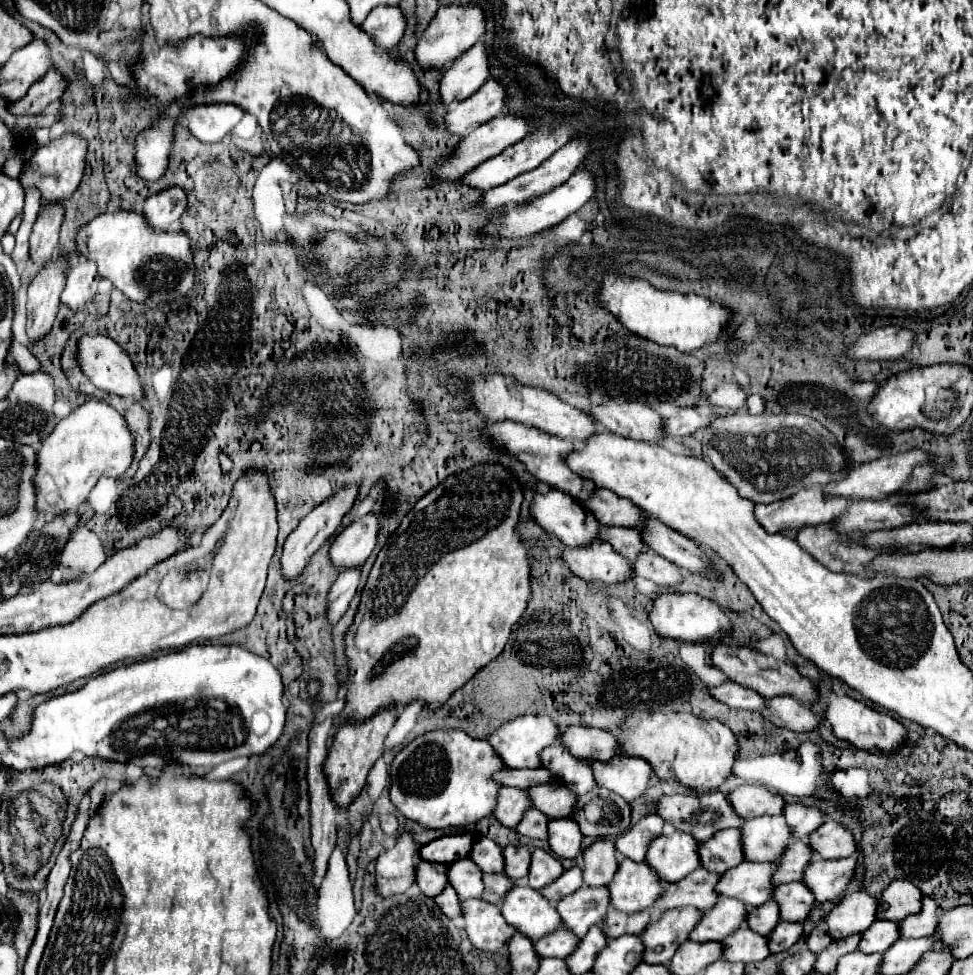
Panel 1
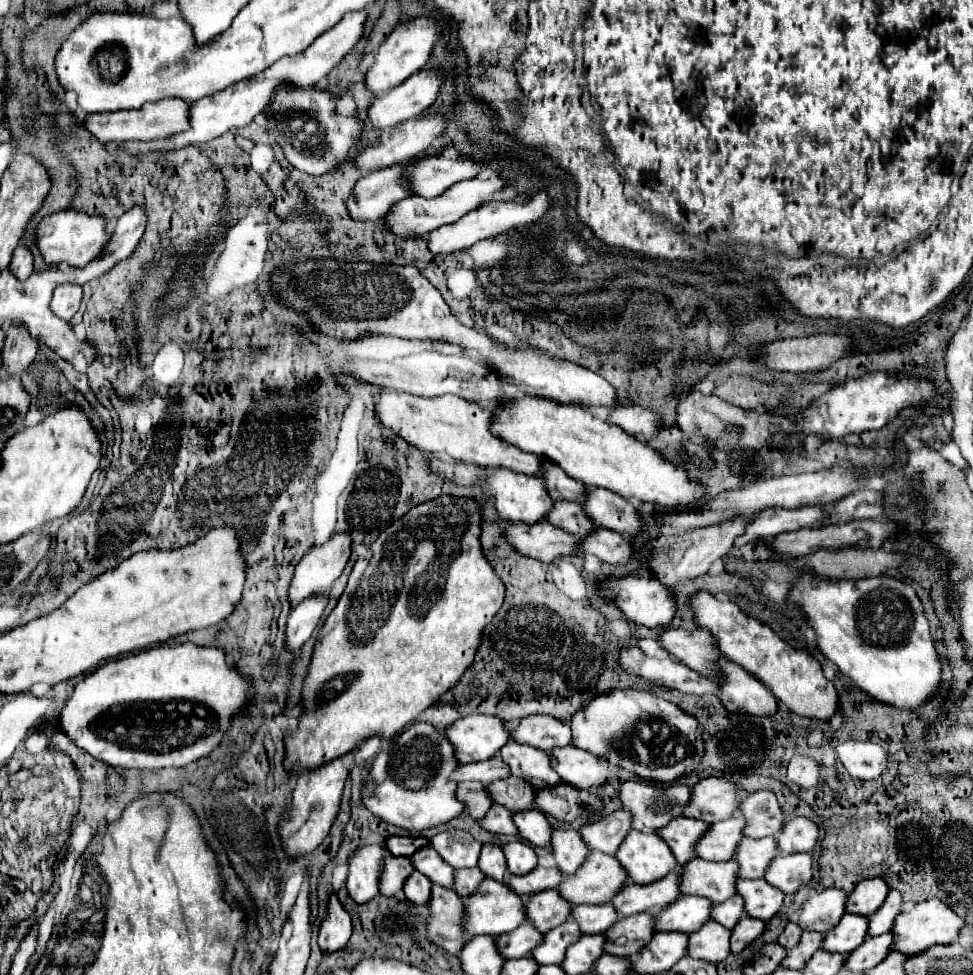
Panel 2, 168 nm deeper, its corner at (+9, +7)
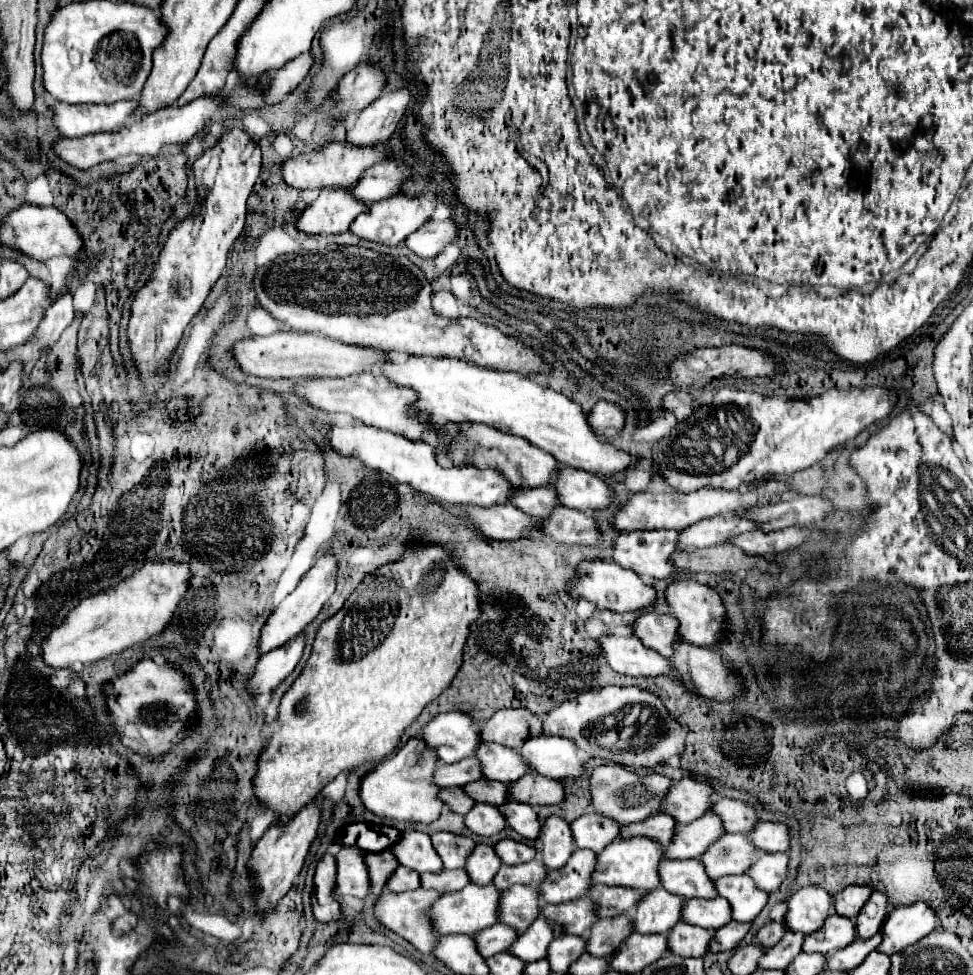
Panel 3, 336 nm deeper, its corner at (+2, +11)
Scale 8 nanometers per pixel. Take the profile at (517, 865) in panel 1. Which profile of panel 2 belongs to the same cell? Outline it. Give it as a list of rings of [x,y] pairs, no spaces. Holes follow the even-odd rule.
[[[484,844],[480,860],[478,860],[478,866],[480,866],[480,870],[484,870],[486,876],[502,880],[506,868],[508,868],[504,852],[502,852],[502,846],[498,846],[498,844]]]

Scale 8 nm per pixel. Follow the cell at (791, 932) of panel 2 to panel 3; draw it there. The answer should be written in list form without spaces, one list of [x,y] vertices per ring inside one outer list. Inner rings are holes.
[[[767,922],[765,926],[761,926],[757,932],[755,932],[755,938],[757,942],[763,946],[763,948],[771,948],[775,946],[775,942],[779,942],[779,938],[783,938],[785,934],[785,926],[779,924],[779,922]]]

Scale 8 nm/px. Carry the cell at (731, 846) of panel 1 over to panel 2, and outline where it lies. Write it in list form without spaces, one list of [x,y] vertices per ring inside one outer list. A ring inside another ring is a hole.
[[[680,816],[658,834],[666,840],[676,860],[684,866],[684,862],[690,862],[696,856],[696,838],[700,838],[704,830],[708,830],[708,822]]]

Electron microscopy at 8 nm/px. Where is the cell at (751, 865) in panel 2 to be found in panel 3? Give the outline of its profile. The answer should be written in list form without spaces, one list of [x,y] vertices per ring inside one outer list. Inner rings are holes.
[[[723,834],[723,838],[717,838],[699,860],[707,876],[717,880],[727,874],[743,874],[759,856],[761,852],[751,846],[745,834]]]

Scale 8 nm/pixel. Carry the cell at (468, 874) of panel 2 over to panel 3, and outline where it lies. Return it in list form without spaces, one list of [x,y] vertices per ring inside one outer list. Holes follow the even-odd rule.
[[[463,868],[461,870],[441,870],[435,874],[419,874],[419,876],[421,876],[421,888],[437,890],[439,894],[457,892],[469,884],[469,876]]]

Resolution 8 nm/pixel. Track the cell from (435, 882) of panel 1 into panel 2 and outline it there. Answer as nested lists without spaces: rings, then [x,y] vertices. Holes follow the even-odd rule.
[[[386,856],[380,878],[380,894],[400,896],[404,890],[404,882],[412,872],[412,862],[408,862],[406,856]]]

